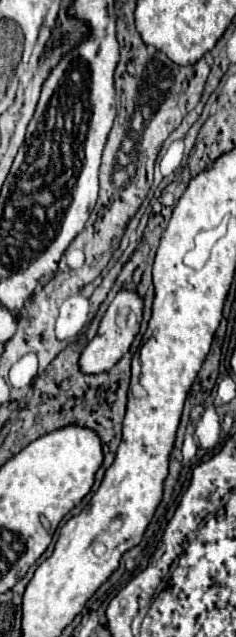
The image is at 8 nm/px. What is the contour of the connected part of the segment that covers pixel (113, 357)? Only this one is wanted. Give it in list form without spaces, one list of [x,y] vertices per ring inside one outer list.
[[[120,292],[112,300],[112,304],[108,306],[108,310],[106,310],[106,314],[104,314],[104,318],[100,322],[98,334],[88,342],[88,346],[80,354],[78,366],[80,366],[82,374],[100,374],[100,372],[106,372],[128,352],[132,340],[136,338],[136,334],[140,330],[142,308],[144,308],[144,304],[142,304],[140,296],[136,296],[136,292]]]

